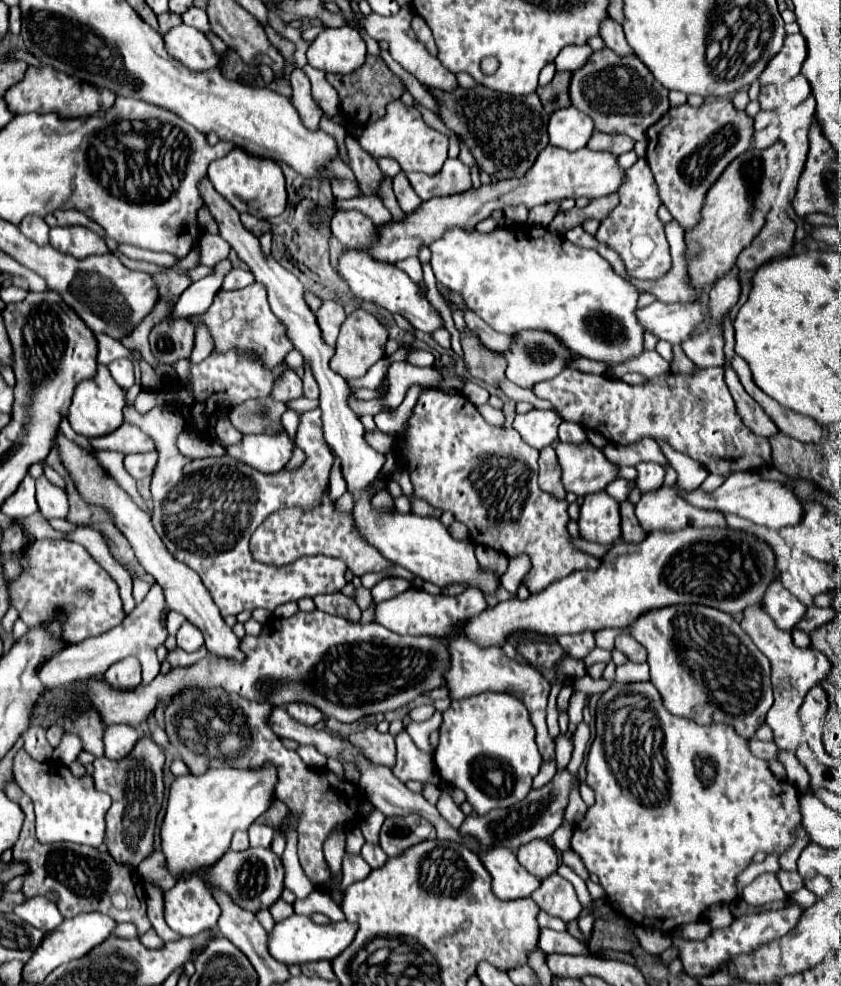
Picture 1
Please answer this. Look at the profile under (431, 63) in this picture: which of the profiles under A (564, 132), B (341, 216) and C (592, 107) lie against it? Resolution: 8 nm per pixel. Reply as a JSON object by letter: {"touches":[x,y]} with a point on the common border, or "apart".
{"A":"apart","B":"apart","C":"apart"}

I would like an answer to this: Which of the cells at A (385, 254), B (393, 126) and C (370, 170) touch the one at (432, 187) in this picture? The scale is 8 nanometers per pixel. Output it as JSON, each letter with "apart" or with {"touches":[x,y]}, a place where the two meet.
{"A":{"touches":[446,195]},"B":{"touches":[429,173]},"C":"apart"}

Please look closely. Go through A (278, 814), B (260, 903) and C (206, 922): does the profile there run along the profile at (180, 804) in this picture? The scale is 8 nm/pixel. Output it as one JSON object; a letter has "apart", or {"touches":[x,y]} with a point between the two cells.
{"A":{"touches":[265,809]},"B":{"touches":[216,860]},"C":{"touches":[187,874]}}

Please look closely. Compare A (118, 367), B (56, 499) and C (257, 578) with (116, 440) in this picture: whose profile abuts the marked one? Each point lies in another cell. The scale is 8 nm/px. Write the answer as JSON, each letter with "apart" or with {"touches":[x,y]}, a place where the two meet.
{"A":"apart","B":"apart","C":{"touches":[143,432]}}

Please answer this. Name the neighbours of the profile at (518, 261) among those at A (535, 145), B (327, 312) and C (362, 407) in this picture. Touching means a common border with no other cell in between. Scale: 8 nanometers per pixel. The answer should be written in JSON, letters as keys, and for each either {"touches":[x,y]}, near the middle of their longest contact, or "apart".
{"A":"apart","B":"apart","C":"apart"}

